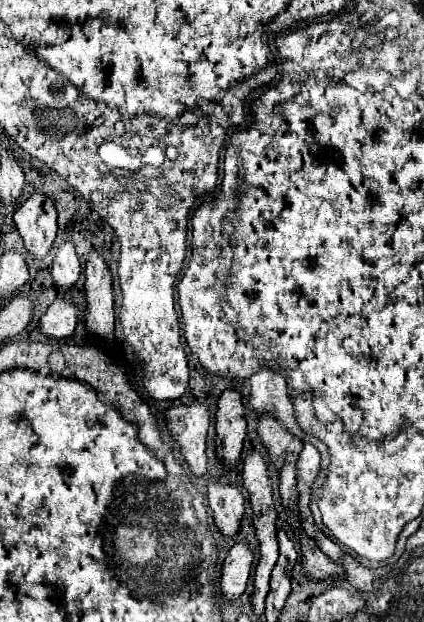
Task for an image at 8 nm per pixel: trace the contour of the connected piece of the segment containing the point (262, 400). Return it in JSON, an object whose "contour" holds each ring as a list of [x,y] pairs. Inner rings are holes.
{"contour":[[[264,366],[260,372],[256,372],[250,378],[250,388],[252,388],[250,390],[250,406],[252,406],[254,412],[258,412],[260,416],[266,414],[266,412],[274,414],[274,418],[278,422],[282,422],[284,428],[292,436],[300,438],[302,442],[312,442],[312,446],[318,448],[320,458],[322,458],[322,464],[320,464],[322,472],[320,474],[324,476],[324,472],[328,468],[328,460],[330,460],[328,448],[326,448],[324,442],[320,442],[314,436],[312,436],[312,440],[308,440],[306,432],[302,432],[300,426],[296,424],[294,412],[292,412],[292,402],[288,398],[288,382],[286,382],[286,378]]]}

